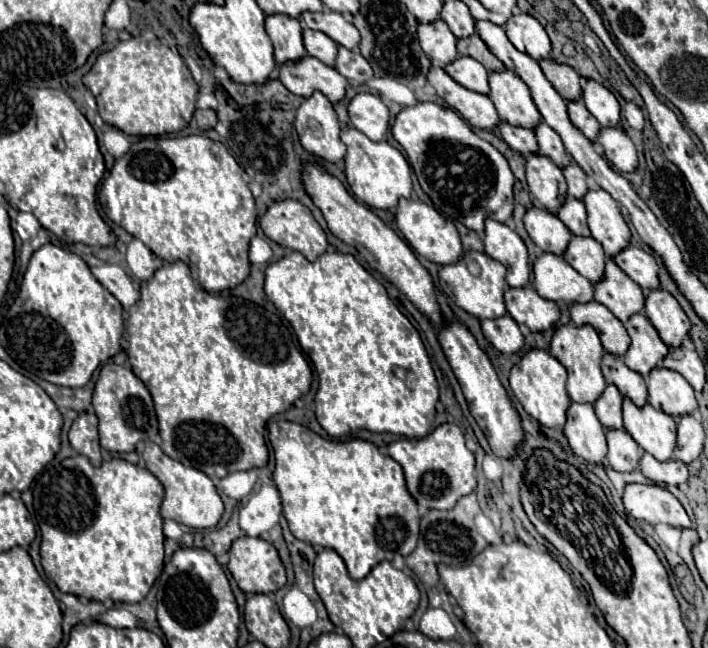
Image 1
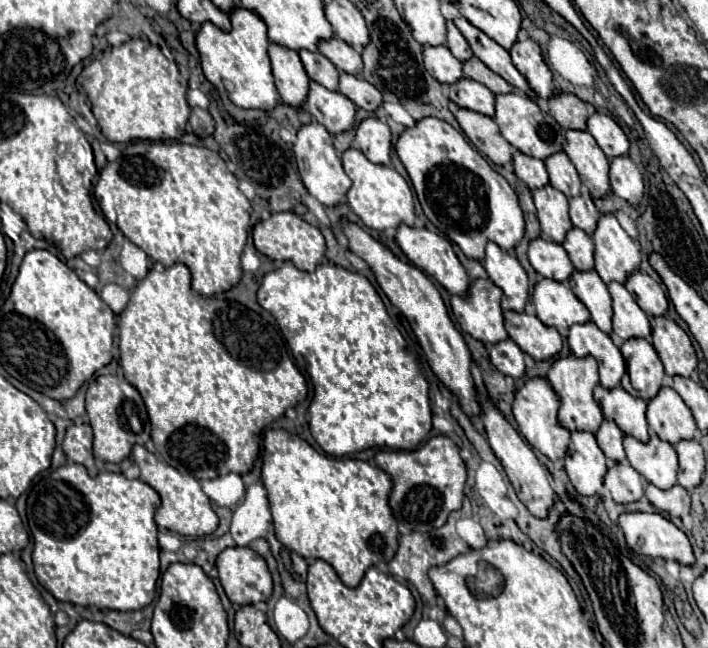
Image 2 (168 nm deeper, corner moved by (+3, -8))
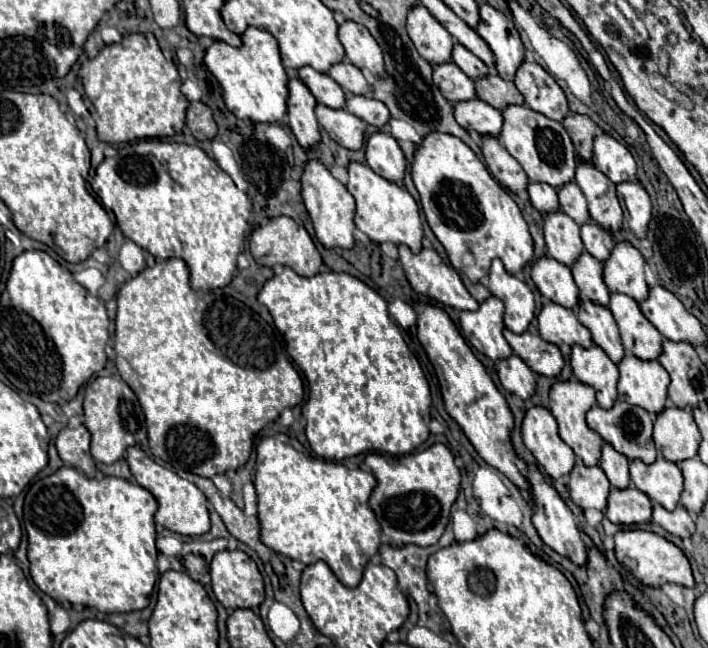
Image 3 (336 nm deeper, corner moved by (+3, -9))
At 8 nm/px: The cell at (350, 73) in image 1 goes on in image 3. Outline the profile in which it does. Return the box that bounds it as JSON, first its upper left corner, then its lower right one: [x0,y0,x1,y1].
[345,95,391,127]

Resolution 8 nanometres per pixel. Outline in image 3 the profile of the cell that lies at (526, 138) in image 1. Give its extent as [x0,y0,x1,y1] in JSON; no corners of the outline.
[529,183,559,213]

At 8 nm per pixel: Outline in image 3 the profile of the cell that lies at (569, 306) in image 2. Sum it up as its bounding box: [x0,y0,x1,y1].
[537,303,593,349]

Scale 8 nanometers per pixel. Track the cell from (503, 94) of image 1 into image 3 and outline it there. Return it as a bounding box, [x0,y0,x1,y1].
[499,105,577,189]

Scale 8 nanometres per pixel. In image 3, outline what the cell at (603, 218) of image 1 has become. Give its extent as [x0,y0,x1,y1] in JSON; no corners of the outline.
[603,243,649,303]

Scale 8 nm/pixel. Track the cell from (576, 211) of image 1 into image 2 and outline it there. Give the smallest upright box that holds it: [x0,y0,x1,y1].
[563,228,593,270]

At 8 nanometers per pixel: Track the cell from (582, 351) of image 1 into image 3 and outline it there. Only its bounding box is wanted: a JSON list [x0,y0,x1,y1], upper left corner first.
[549,377,603,465]

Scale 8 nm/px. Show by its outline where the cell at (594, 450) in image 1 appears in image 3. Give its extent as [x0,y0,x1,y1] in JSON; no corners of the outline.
[569,461,611,509]

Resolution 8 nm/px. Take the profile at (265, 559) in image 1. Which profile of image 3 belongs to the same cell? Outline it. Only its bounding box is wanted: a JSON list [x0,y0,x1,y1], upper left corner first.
[209,551,265,609]

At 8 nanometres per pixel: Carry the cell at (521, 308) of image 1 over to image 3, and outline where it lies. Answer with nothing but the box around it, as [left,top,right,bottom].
[503,329,563,377]

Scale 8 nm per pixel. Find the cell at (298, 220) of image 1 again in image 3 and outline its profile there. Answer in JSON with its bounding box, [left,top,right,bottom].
[249,217,323,277]

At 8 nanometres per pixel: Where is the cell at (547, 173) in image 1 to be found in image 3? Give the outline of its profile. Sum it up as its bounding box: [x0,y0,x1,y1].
[545,213,583,267]

